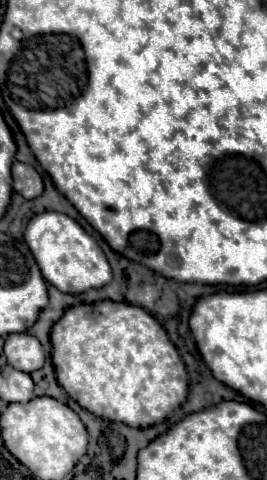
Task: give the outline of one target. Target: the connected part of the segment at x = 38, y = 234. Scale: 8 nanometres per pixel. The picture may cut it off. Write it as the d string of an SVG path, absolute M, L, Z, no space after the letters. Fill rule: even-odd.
M60 212L36 214L24 232L24 240L40 264L42 276L64 294L82 294L90 288L102 288L112 280L112 268L96 240L70 216Z

